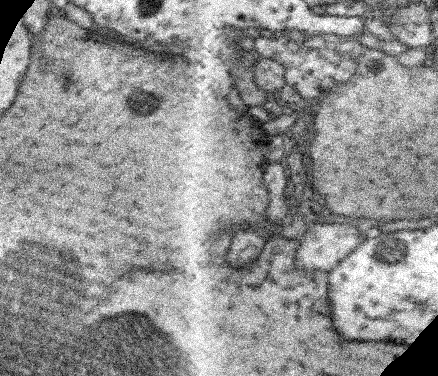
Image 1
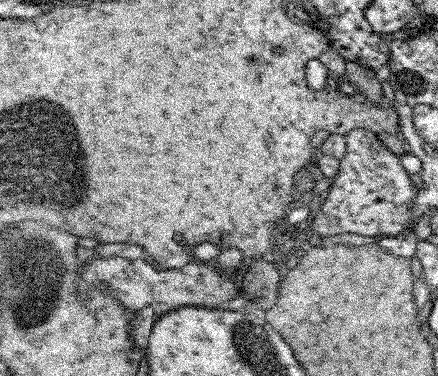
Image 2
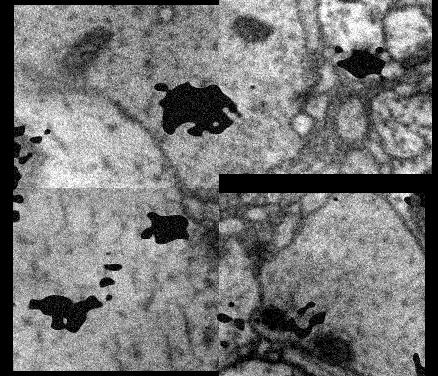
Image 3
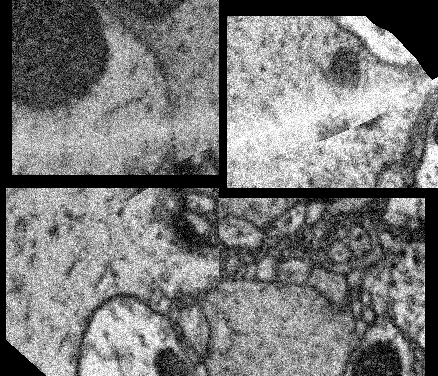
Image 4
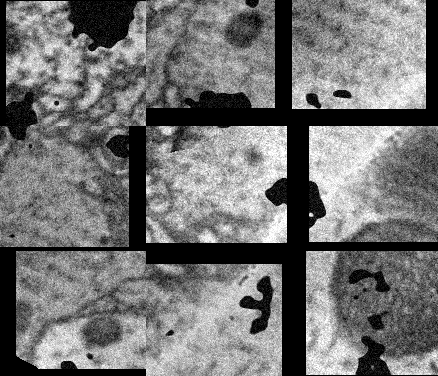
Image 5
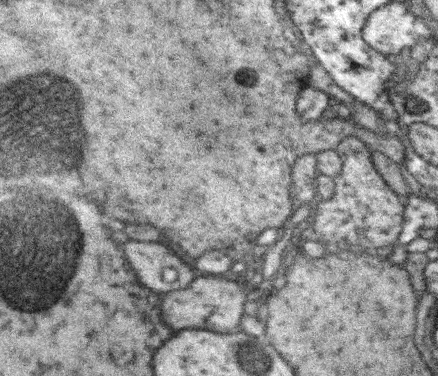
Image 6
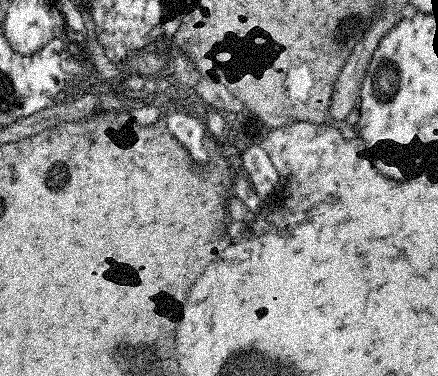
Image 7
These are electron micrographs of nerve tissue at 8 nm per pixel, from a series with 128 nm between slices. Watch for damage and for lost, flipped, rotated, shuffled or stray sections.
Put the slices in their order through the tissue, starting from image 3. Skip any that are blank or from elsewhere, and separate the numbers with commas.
3, 7, 4, 5, 1, 6, 2

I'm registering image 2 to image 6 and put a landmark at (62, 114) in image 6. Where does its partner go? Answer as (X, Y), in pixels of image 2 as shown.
(57, 132)

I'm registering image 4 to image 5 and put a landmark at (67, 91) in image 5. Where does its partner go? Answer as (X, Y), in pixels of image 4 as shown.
(388, 304)

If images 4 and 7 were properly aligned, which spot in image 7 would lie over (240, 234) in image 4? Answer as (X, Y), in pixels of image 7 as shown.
(224, 148)

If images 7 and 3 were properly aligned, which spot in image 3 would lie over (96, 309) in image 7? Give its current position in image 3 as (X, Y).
(130, 35)

